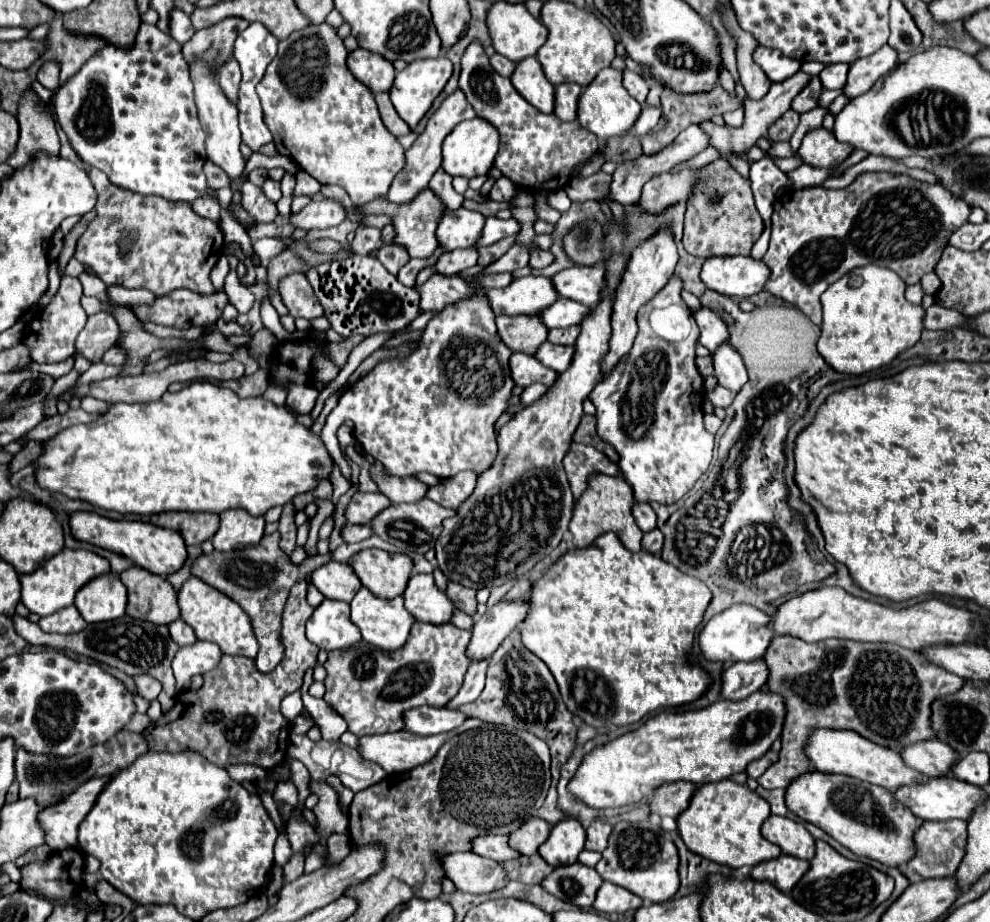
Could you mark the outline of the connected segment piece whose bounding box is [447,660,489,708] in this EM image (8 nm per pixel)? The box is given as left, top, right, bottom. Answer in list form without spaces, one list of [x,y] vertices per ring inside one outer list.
[[[481,660],[481,662],[473,662],[471,664],[471,668],[465,674],[461,690],[457,692],[455,698],[451,698],[451,704],[447,704],[447,708],[459,708],[463,704],[469,704],[481,694],[483,686],[485,686],[487,664],[489,664],[489,660]]]

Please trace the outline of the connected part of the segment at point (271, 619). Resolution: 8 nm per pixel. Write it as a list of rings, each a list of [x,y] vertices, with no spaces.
[[[279,532],[271,536],[263,536],[263,540],[257,546],[233,550],[233,552],[211,552],[201,554],[191,572],[193,576],[201,578],[209,586],[217,588],[219,592],[227,594],[231,600],[239,602],[243,610],[251,616],[253,630],[259,640],[259,654],[255,658],[255,664],[261,672],[273,670],[283,660],[283,640],[279,638],[279,626],[281,626],[281,614],[283,604],[287,602],[289,590],[303,580],[311,568],[317,568],[313,564],[293,564],[287,554],[279,548]]]

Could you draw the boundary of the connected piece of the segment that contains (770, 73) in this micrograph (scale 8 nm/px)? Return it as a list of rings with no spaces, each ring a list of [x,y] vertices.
[[[759,46],[753,54],[753,60],[763,68],[763,72],[767,74],[769,80],[773,82],[783,82],[787,80],[789,76],[793,76],[801,62],[799,60],[793,60],[789,56],[783,56],[779,50],[773,50],[773,48],[765,48],[765,46]]]

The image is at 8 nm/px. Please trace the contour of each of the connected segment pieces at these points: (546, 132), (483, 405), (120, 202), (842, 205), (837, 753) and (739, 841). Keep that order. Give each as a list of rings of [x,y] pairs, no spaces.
[[[473,40],[461,58],[459,88],[465,92],[477,116],[499,128],[501,146],[495,158],[495,168],[499,168],[503,176],[511,178],[523,188],[535,192],[549,192],[557,190],[559,186],[563,188],[571,178],[571,170],[589,156],[593,156],[599,148],[599,140],[591,132],[587,132],[587,128],[583,128],[577,120],[561,122],[555,114],[543,114],[533,108],[513,88],[509,78],[499,76],[491,68],[489,56],[485,54],[479,40]]]
[[[513,244],[507,254],[503,254],[499,260],[495,260],[493,264],[489,264],[483,272],[479,272],[479,274],[475,274],[475,276],[471,276],[471,278],[467,280],[467,284],[471,284],[471,288],[475,288],[475,296],[467,296],[467,300],[461,300],[459,304],[451,304],[451,308],[445,308],[443,312],[435,314],[435,316],[429,320],[429,324],[427,324],[425,330],[423,330],[419,348],[417,348],[409,358],[395,358],[395,360],[379,362],[363,380],[359,380],[355,386],[351,386],[351,388],[339,398],[339,404],[333,408],[333,412],[329,414],[327,424],[325,424],[325,428],[323,428],[323,444],[325,444],[325,448],[327,448],[330,456],[339,466],[342,474],[348,479],[350,484],[352,484],[352,470],[344,455],[340,453],[340,446],[338,445],[336,436],[337,428],[339,428],[345,420],[351,420],[351,422],[355,424],[355,428],[353,428],[355,440],[365,448],[365,452],[369,452],[375,460],[383,462],[383,466],[385,466],[393,476],[401,476],[401,478],[403,478],[403,476],[413,476],[415,472],[431,472],[431,474],[435,474],[435,476],[439,476],[439,478],[449,478],[449,476],[455,476],[455,474],[459,474],[459,472],[463,472],[463,470],[485,472],[485,470],[493,464],[493,460],[495,460],[495,430],[493,430],[493,424],[495,424],[495,420],[503,414],[503,410],[507,408],[507,400],[509,400],[511,390],[513,390],[513,380],[511,380],[511,372],[509,372],[509,356],[511,356],[511,350],[509,350],[509,348],[499,340],[499,336],[497,336],[495,314],[493,314],[493,310],[491,310],[491,306],[489,306],[487,290],[479,284],[479,276],[497,274],[497,272],[513,272],[513,270],[517,270],[517,268],[527,266],[527,262],[529,262],[527,248]]]
[[[95,168],[87,176],[93,188],[97,190],[99,198],[95,206],[97,210],[95,220],[87,226],[85,234],[77,240],[75,258],[79,262],[89,264],[107,286],[117,284],[125,288],[145,288],[151,290],[155,296],[167,296],[167,292],[173,292],[175,288],[189,288],[199,294],[213,292],[209,272],[217,264],[219,256],[223,254],[223,242],[225,242],[217,222],[201,218],[187,202],[171,202],[159,196],[143,196],[143,194],[127,192],[125,188],[111,184],[109,178]]]
[[[865,172],[861,176],[855,178],[855,182],[843,190],[831,190],[831,188],[823,188],[823,186],[813,186],[813,188],[801,188],[801,190],[791,190],[785,192],[781,198],[777,198],[775,202],[775,210],[773,210],[773,232],[771,232],[771,242],[769,242],[769,250],[765,252],[763,260],[765,264],[771,268],[771,278],[767,282],[767,292],[771,292],[777,298],[783,298],[787,302],[791,302],[795,308],[799,308],[813,324],[821,324],[821,304],[819,304],[819,296],[827,290],[829,284],[833,284],[835,280],[839,280],[841,276],[845,276],[849,270],[857,268],[857,266],[865,266],[865,264],[877,264],[877,266],[885,266],[895,270],[905,284],[915,284],[921,280],[923,274],[933,272],[939,258],[941,258],[941,250],[947,246],[949,236],[953,234],[955,228],[963,226],[967,222],[971,214],[971,206],[965,200],[959,200],[957,196],[951,196],[951,192],[947,192],[947,188],[943,188],[941,184],[925,184],[919,180],[913,180],[909,176],[903,174],[887,174],[887,172]]]
[[[813,728],[805,742],[805,754],[809,756],[809,762],[813,764],[813,768],[819,772],[855,776],[857,780],[879,784],[889,792],[895,792],[899,786],[905,786],[905,784],[917,784],[925,778],[921,772],[915,772],[913,768],[905,766],[905,762],[899,760],[901,756],[895,750],[879,746],[851,730]]]
[[[721,780],[697,788],[689,808],[677,818],[677,824],[679,834],[691,852],[739,870],[743,866],[753,868],[755,864],[781,856],[781,850],[761,834],[761,824],[769,816],[771,810],[767,800],[763,800],[747,786],[739,786],[733,780]]]

